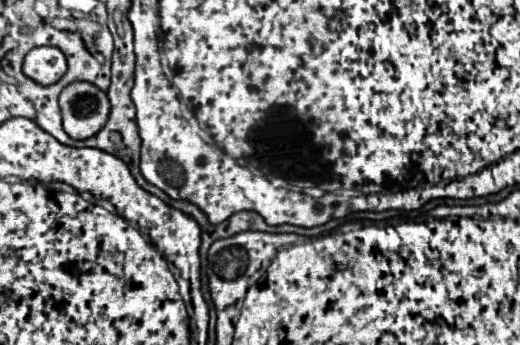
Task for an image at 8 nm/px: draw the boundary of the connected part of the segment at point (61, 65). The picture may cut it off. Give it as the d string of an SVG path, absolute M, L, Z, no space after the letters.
M53 46L33 48L23 62L23 74L41 86L55 84L67 72L65 54Z

